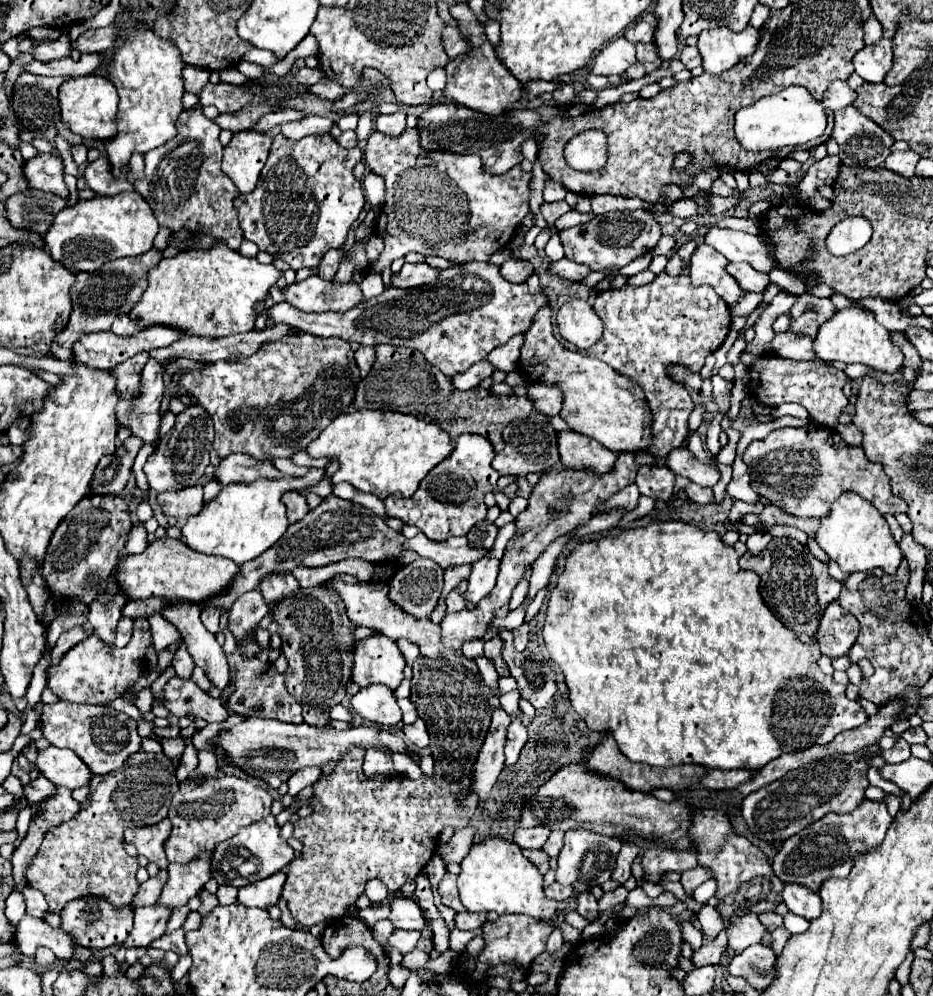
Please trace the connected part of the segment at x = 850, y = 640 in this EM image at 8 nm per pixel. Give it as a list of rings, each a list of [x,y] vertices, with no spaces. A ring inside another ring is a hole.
[[[836,600],[828,604],[814,640],[820,646],[820,652],[830,658],[846,656],[858,636],[858,620],[850,616]]]

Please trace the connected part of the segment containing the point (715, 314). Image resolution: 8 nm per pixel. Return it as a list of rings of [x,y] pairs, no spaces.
[[[690,240],[678,248],[686,268],[682,276],[658,274],[654,282],[644,286],[622,286],[618,290],[598,292],[594,312],[604,324],[602,338],[588,350],[588,356],[612,366],[616,372],[632,378],[644,391],[654,414],[652,454],[666,458],[670,450],[680,448],[688,434],[688,416],[694,402],[682,384],[666,376],[666,366],[672,362],[684,364],[692,372],[700,372],[708,354],[716,352],[730,330],[730,310],[726,302],[710,286],[692,286],[688,264],[696,250]]]

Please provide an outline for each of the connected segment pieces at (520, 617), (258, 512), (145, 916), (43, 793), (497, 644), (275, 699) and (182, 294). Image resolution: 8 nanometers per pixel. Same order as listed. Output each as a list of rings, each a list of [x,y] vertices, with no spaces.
[[[516,608],[516,610],[512,610],[506,618],[494,618],[490,626],[514,630],[514,628],[518,628],[518,626],[524,624],[524,614],[526,614],[526,608]]]
[[[312,468],[302,478],[280,478],[280,480],[258,478],[250,484],[226,484],[222,486],[216,498],[204,504],[202,512],[192,516],[184,524],[182,540],[198,552],[226,556],[238,566],[242,566],[244,562],[254,560],[256,556],[266,552],[286,532],[288,520],[286,520],[286,506],[280,500],[282,494],[290,490],[306,490],[310,486],[316,486],[322,480],[324,472],[326,468]]]
[[[146,906],[134,910],[134,928],[126,940],[126,948],[130,946],[148,946],[152,940],[160,938],[166,932],[168,918],[172,916],[172,908],[162,906]]]
[[[38,776],[36,780],[32,780],[30,784],[24,786],[22,794],[26,796],[26,800],[28,800],[30,806],[36,806],[38,802],[42,802],[48,796],[52,796],[54,792],[56,792],[56,786],[50,784],[50,780],[46,780],[44,776]]]
[[[498,636],[492,638],[492,640],[486,640],[486,644],[484,644],[484,656],[494,662],[494,666],[496,666],[500,676],[510,676],[510,670],[506,668],[506,662],[502,660],[500,652],[502,652],[502,640]]]
[[[240,650],[228,656],[228,666],[230,666],[230,676],[236,686],[234,694],[228,698],[228,706],[240,714],[240,716],[258,716],[258,718],[272,718],[272,720],[284,720],[290,724],[300,724],[302,722],[302,708],[294,700],[294,696],[288,694],[284,686],[284,676],[276,672],[274,664],[262,664],[256,658],[244,658]]]
[[[224,242],[210,250],[188,250],[180,252],[174,258],[160,260],[156,268],[148,274],[148,288],[142,294],[140,302],[130,312],[132,320],[138,320],[140,330],[148,326],[170,326],[182,330],[186,336],[200,336],[200,338],[222,338],[240,332],[254,330],[254,320],[258,316],[256,304],[266,302],[270,296],[270,288],[282,278],[284,274],[276,270],[272,264],[260,264],[256,258],[246,258],[240,252],[230,250]]]

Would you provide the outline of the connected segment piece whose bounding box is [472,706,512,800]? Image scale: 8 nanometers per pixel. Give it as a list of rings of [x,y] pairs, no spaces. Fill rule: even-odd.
[[[502,706],[494,710],[490,730],[474,764],[472,790],[480,796],[480,800],[484,800],[490,794],[492,786],[498,780],[498,774],[504,768],[504,742],[506,742],[506,728],[510,726],[510,720],[512,718],[502,710]]]

